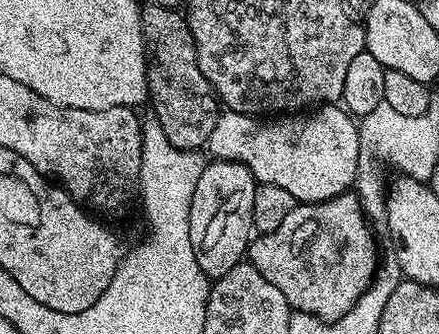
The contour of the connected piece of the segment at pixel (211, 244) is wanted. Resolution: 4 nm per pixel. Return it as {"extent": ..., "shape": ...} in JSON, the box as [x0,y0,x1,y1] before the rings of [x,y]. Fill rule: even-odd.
{"extent":[189,159,256,279],"shape":[[[215,159],[204,164],[189,207],[189,239],[193,243],[193,255],[197,255],[197,267],[201,267],[208,279],[233,271],[233,267],[248,256],[255,227],[253,203],[256,188],[255,177],[240,162]]]}

